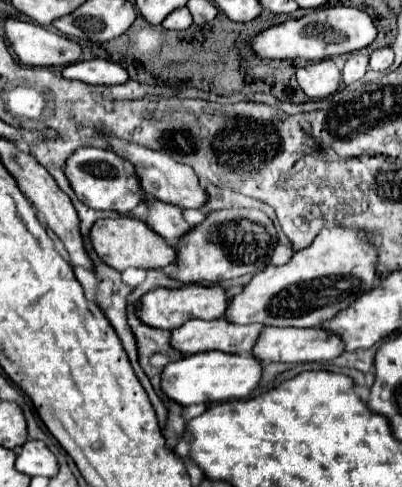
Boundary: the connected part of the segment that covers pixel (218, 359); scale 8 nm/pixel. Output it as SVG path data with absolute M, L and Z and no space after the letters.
M197 353L187 355L181 361L175 361L165 367L161 377L163 391L181 405L195 403L217 403L229 399L245 399L259 385L263 375L263 363L253 355L231 355L231 353Z

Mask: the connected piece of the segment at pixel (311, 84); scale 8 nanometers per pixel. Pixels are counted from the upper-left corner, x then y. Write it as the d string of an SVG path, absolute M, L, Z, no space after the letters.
M333 59L311 63L297 71L297 83L311 99L323 99L333 95L341 85L341 69Z

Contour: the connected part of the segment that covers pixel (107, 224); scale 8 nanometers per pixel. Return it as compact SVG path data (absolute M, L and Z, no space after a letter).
M131 215L117 217L117 219L99 219L91 229L91 243L97 251L97 255L117 271L125 271L129 267L163 269L177 261L175 247L167 245L167 241L163 237L157 237L157 233L153 233L145 225L145 221L135 219Z

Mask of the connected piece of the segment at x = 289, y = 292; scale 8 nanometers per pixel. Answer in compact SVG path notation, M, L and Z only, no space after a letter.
M327 227L315 237L315 241L309 247L297 251L289 263L279 267L269 265L265 271L257 273L249 281L249 285L245 285L245 289L231 299L225 319L231 323L263 323L275 327L317 327L325 321L331 321L339 311L353 305L357 297L375 287L375 283L379 281L377 261L379 253L373 247L365 229Z

